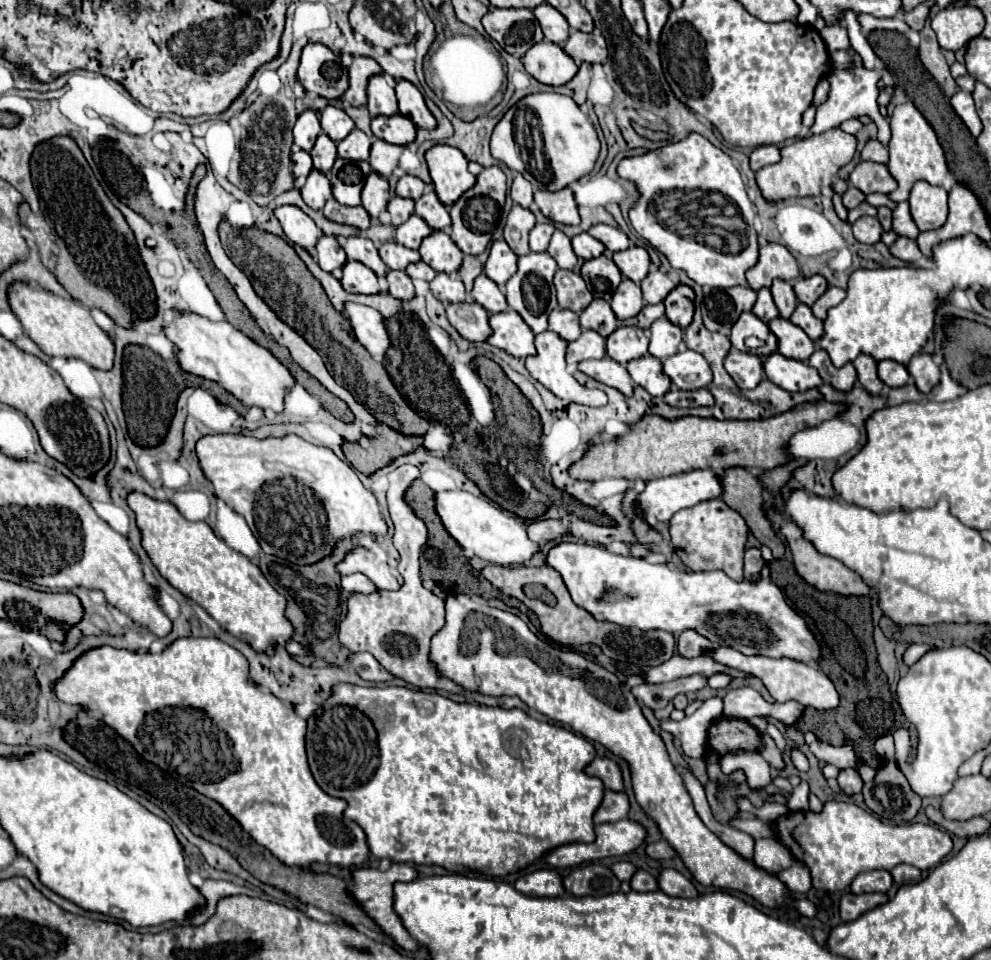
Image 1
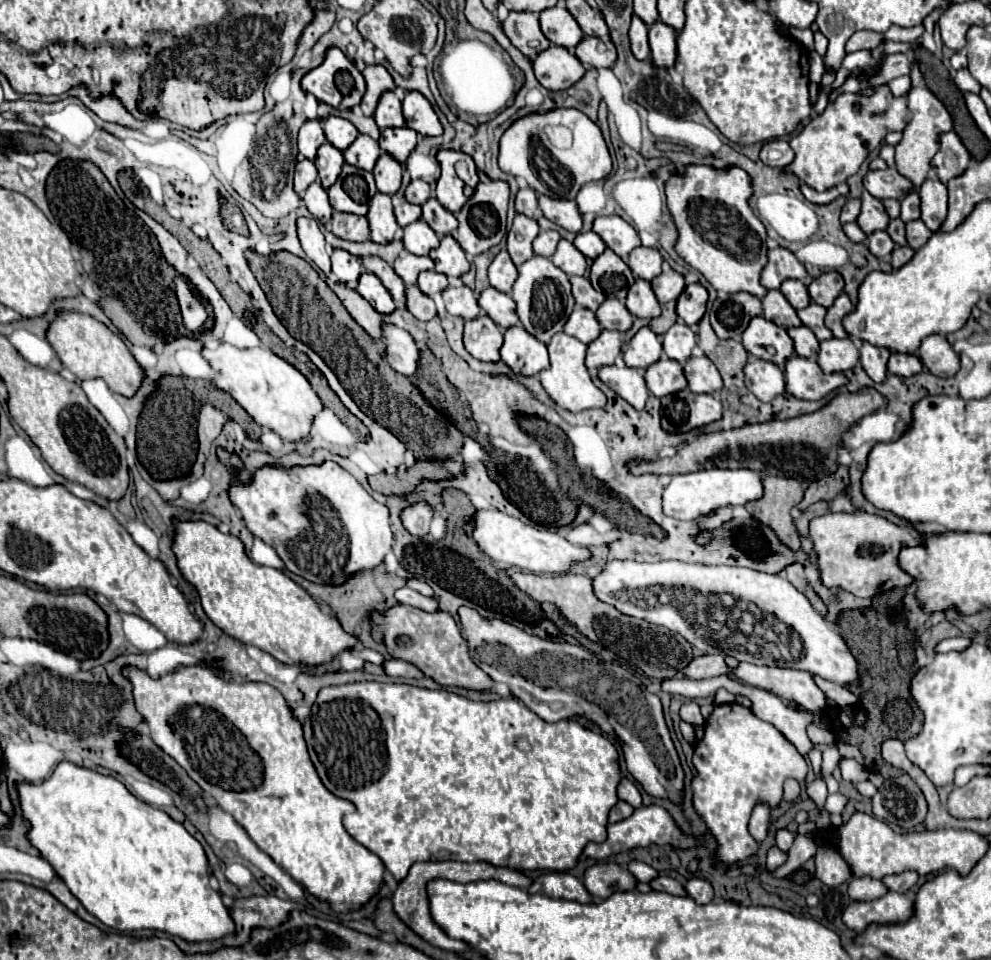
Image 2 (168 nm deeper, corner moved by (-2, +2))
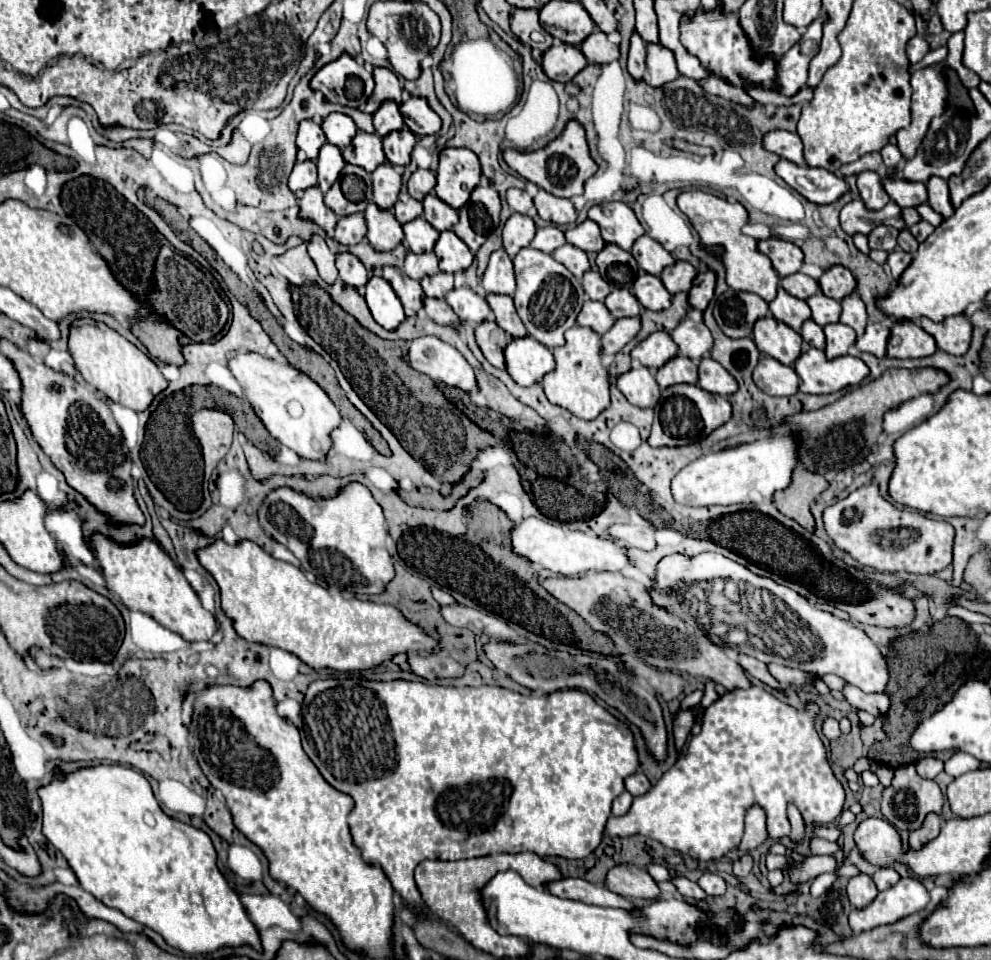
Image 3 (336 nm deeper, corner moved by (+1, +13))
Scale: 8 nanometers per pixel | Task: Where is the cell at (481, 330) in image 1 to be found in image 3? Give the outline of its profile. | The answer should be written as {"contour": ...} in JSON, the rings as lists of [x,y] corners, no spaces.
{"contour":[[[487,320],[487,322],[483,322],[483,324],[479,324],[475,328],[475,338],[477,338],[477,344],[483,350],[485,358],[495,368],[505,370],[505,354],[503,354],[503,350],[505,350],[505,346],[509,342],[505,330],[499,330],[497,322]]]}

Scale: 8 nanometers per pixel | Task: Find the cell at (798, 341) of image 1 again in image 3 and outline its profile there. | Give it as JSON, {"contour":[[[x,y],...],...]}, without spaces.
{"contour":[[[807,320],[807,322],[803,324],[801,336],[803,336],[803,340],[805,340],[809,346],[821,348],[821,350],[825,348],[825,334],[823,334],[823,328],[817,326],[813,320]]]}

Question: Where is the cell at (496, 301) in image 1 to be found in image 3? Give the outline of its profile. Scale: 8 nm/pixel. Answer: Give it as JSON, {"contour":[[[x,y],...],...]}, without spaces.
{"contour":[[[487,294],[487,302],[495,314],[497,324],[511,336],[511,338],[523,338],[527,336],[527,330],[521,322],[521,318],[515,312],[513,298],[503,294]]]}

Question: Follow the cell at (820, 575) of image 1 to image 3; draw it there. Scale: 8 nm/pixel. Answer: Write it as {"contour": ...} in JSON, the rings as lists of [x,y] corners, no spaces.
{"contour":[[[865,484],[845,500],[829,506],[823,512],[823,520],[825,530],[841,550],[875,570],[935,574],[945,570],[953,560],[955,528],[945,520],[933,520],[919,512],[895,508],[879,494],[877,484]]]}

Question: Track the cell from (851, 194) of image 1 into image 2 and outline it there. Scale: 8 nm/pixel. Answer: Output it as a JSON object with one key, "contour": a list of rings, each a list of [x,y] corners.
{"contour":[[[848,199],[844,209],[842,209],[842,215],[840,215],[840,221],[846,223],[846,221],[856,221],[860,213],[860,199]]]}

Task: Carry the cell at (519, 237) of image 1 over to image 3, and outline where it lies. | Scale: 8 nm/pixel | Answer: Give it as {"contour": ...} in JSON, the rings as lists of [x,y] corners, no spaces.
{"contour":[[[511,214],[503,226],[503,248],[513,258],[521,248],[529,246],[535,236],[535,224],[529,216]]]}

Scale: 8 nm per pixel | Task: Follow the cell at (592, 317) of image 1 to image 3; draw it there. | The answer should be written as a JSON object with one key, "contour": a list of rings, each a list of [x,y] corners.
{"contour":[[[619,288],[613,290],[607,300],[605,306],[611,310],[611,314],[615,318],[625,318],[625,316],[639,316],[641,314],[641,304],[639,300],[631,294],[631,290],[627,288]]]}

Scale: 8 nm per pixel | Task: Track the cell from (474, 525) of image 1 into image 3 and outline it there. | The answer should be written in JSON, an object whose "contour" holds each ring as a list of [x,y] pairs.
{"contour":[[[529,517],[511,530],[511,540],[515,554],[531,560],[539,568],[551,570],[567,578],[575,578],[585,572],[603,572],[603,570],[621,572],[631,566],[625,546],[617,546],[611,540],[596,536],[592,529],[588,529],[587,534],[569,530],[567,526],[559,524],[554,519],[545,521],[537,517]]]}

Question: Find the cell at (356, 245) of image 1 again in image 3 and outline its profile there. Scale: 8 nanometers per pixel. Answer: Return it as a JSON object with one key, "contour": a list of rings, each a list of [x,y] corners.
{"contour":[[[385,266],[383,268],[383,278],[393,286],[395,294],[403,302],[405,314],[407,316],[417,316],[417,312],[423,308],[421,284],[411,280],[411,278],[407,278],[407,274],[403,274],[401,270],[397,270],[393,266]]]}

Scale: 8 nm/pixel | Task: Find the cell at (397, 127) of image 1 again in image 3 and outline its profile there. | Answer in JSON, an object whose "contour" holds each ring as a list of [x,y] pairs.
{"contour":[[[407,128],[395,134],[387,134],[387,138],[383,138],[383,150],[391,166],[407,166],[411,162],[413,146],[415,146],[415,136]]]}

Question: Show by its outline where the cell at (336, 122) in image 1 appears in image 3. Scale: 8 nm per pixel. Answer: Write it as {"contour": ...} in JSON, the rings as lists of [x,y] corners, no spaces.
{"contour":[[[337,112],[329,114],[329,116],[323,120],[321,128],[323,128],[325,136],[327,136],[327,142],[329,142],[329,144],[335,144],[339,150],[347,148],[347,146],[351,144],[353,136],[357,134],[355,122],[353,122],[349,116],[337,114]]]}

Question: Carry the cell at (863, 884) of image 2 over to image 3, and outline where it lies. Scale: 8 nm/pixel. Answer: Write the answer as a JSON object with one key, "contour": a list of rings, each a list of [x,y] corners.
{"contour":[[[859,874],[859,876],[851,878],[849,884],[847,884],[847,896],[849,896],[849,902],[857,910],[867,908],[875,900],[875,896],[877,896],[877,888],[875,888],[871,876]]]}

